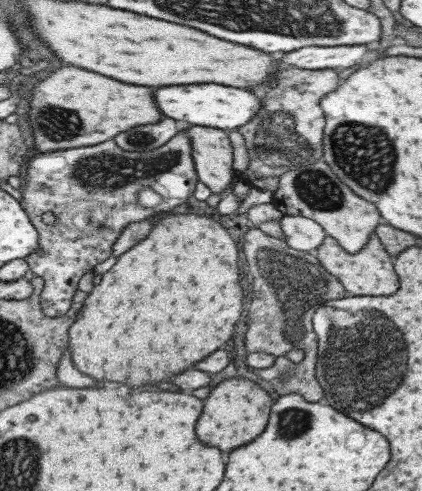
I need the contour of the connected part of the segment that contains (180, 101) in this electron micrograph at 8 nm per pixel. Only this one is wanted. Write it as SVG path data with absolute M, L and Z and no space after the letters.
M221 84L161 88L161 94L157 94L157 98L161 98L161 110L165 110L163 113L167 114L168 118L226 131L238 130L241 126L251 123L263 108L263 101L253 90L231 88Z

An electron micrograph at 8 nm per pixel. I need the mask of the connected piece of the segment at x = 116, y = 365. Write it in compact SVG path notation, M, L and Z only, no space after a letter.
M175 214L159 220L155 232L137 248L131 248L109 270L86 299L85 306L69 332L73 362L95 378L131 384L133 390L147 384L171 382L173 376L193 368L217 352L235 334L235 324L245 310L245 294L239 284L239 248L220 222L207 215Z

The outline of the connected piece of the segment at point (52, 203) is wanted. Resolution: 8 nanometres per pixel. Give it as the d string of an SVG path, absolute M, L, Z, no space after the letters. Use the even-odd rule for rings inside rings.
M183 130L165 146L155 150L145 150L145 152L129 152L123 150L114 140L108 140L97 146L39 153L37 158L29 162L29 174L24 178L26 184L20 191L21 205L29 213L33 225L37 227L40 234L40 251L26 259L35 276L45 279L41 306L50 318L65 317L65 314L72 309L81 276L113 256L113 246L116 246L117 239L127 225L185 204L195 194L195 188L200 181L196 162L193 159L193 143L187 131ZM141 188L157 190L165 202L161 202L157 208L145 208L137 204ZM45 212L52 212L56 217L55 222L52 224L42 222L41 214Z

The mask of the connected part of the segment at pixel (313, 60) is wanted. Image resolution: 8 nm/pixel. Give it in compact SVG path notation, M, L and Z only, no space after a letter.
M305 46L279 55L279 66L299 66L307 70L349 68L364 59L371 46Z

